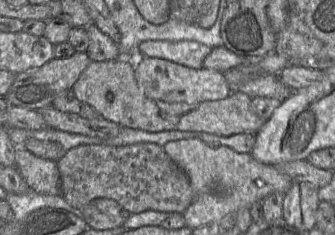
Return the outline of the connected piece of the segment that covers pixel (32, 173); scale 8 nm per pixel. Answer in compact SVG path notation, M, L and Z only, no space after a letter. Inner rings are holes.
M25 147L17 148L16 167L30 191L45 195L60 194L61 176L55 161L38 157Z

